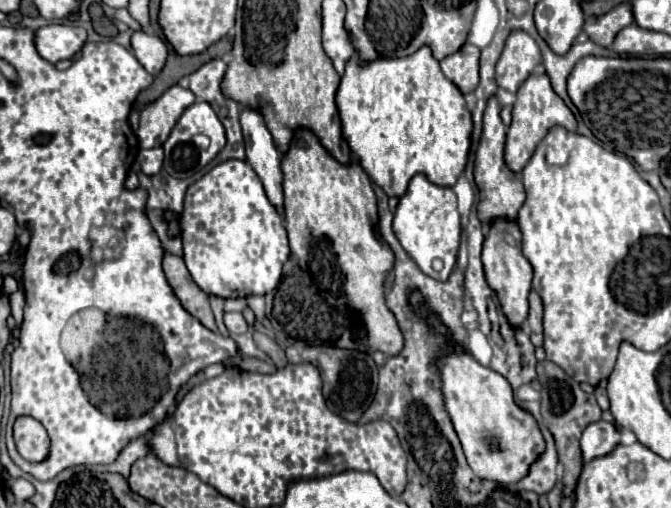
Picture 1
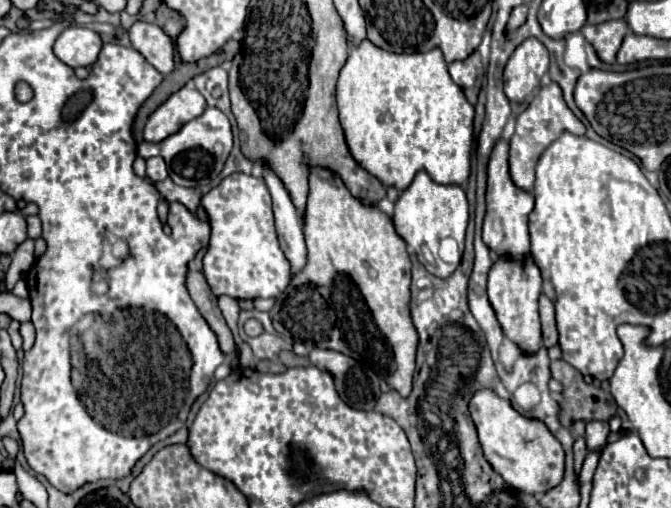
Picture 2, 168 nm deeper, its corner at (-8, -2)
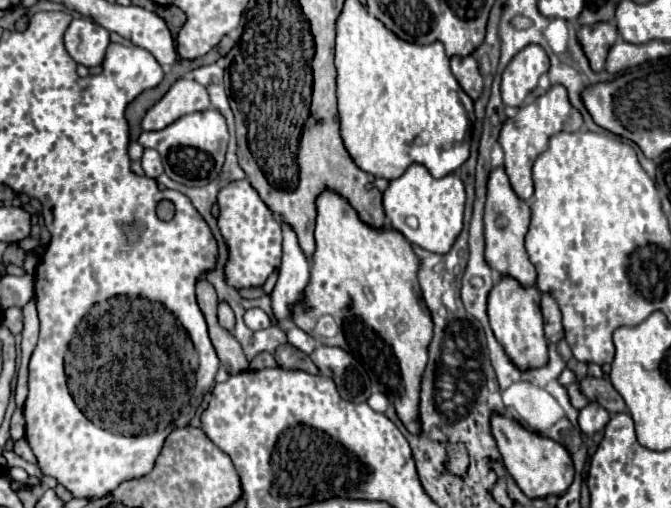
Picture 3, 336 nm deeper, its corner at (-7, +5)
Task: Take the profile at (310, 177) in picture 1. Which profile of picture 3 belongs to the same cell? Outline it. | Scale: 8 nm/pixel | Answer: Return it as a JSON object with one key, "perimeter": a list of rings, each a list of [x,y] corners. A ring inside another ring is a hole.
{"perimeter":[[[324,189],[316,199],[316,251],[312,255],[310,263],[310,281],[304,289],[304,295],[300,301],[296,301],[292,309],[292,321],[296,327],[304,329],[308,335],[320,339],[322,345],[336,345],[354,355],[370,373],[374,379],[374,391],[382,391],[388,395],[392,405],[396,407],[398,417],[408,427],[410,433],[418,433],[418,393],[420,393],[420,379],[428,361],[428,343],[432,339],[432,319],[430,313],[424,309],[416,271],[418,271],[418,257],[414,255],[410,243],[402,233],[396,229],[370,229],[366,225],[356,209],[340,195],[330,189]],[[302,311],[302,315],[300,315]],[[322,315],[332,315],[338,323],[340,331],[336,337],[328,339],[316,333],[316,321]],[[404,323],[406,329],[398,329],[398,325]]]}

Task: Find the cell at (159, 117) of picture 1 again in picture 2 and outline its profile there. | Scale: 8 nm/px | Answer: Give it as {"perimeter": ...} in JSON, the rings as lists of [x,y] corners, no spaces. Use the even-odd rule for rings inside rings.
{"perimeter":[[[183,86],[149,116],[143,136],[147,142],[161,142],[167,136],[175,134],[179,128],[183,128],[189,120],[201,116],[205,108],[207,102],[201,92]]]}

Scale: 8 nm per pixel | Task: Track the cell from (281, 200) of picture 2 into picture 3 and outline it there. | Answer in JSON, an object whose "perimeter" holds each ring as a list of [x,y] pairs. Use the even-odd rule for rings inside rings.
{"perimeter":[[[280,223],[282,225],[282,258],[280,273],[278,273],[278,283],[272,291],[272,309],[278,319],[278,325],[288,319],[290,309],[294,301],[302,297],[302,291],[310,279],[310,267],[304,251],[298,245],[298,237],[292,229],[290,223]]]}

